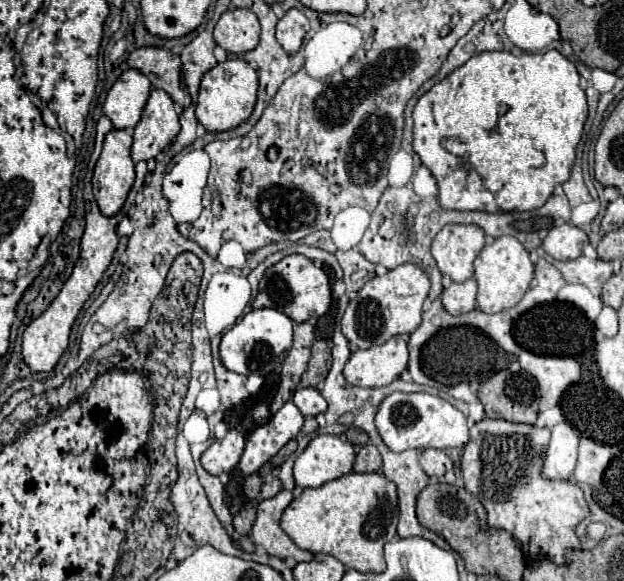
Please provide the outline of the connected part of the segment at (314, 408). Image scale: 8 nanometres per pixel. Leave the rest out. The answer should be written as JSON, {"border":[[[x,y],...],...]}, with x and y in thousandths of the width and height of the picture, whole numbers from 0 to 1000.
{"border":[[[478,666],[468,690],[474,694],[474,701],[487,718],[503,718],[522,707],[522,690],[513,680],[513,673],[503,666]]]}

